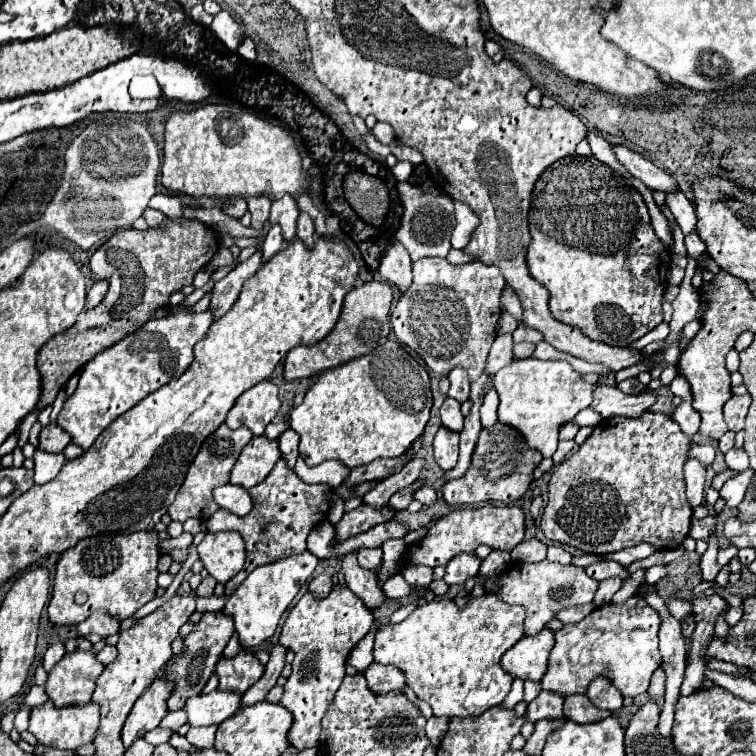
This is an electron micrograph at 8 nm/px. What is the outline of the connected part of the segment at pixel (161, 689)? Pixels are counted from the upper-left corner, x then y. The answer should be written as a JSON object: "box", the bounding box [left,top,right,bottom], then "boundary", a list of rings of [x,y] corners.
{"box":[122,676,174,748],"boundary":[[[160,676],[152,682],[152,686],[136,700],[134,708],[130,710],[124,728],[122,728],[122,742],[128,748],[134,740],[142,738],[148,730],[156,728],[162,716],[168,712],[168,696],[174,690],[174,682],[166,676]]]}

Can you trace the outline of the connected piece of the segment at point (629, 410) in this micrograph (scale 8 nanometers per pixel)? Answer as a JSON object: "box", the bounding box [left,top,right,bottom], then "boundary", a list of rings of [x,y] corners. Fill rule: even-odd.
{"box":[592,384,656,418],"boundary":[[[596,384],[594,386],[594,400],[592,400],[592,410],[602,414],[604,418],[612,416],[640,416],[646,412],[656,398],[650,392],[642,394],[624,394],[616,386],[606,386],[606,384]]]}

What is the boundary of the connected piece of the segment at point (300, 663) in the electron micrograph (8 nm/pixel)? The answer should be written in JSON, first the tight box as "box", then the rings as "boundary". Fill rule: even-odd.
{"box":[280,582,372,750],"boundary":[[[346,582],[334,584],[330,594],[324,598],[318,598],[308,590],[290,610],[280,634],[280,644],[292,648],[296,656],[280,704],[294,716],[288,740],[298,750],[318,744],[320,722],[324,718],[324,712],[328,710],[328,704],[332,704],[332,696],[346,676],[348,654],[368,634],[372,622],[372,612],[358,600],[358,596],[348,588]]]}

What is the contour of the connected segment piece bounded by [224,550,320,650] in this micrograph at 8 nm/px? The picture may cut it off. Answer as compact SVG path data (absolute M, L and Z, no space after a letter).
M310 550L300 552L300 554L292 554L292 556L280 558L280 560L274 560L270 564L266 564L266 566L256 568L236 588L236 592L226 600L224 612L234 616L236 632L240 636L240 644L242 644L244 650L262 644L264 640L268 640L276 632L280 616L290 606L290 602L294 600L294 596L300 592L302 584L310 580L310 576L316 570L318 562L320 560Z

